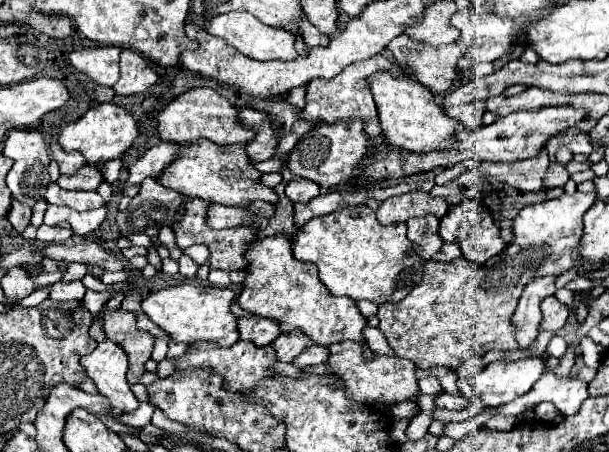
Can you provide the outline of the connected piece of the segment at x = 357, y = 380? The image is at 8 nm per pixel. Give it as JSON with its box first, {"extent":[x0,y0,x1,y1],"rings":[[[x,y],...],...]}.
{"extent":[324,342,418,404],"rings":[[[340,342],[328,346],[328,360],[324,362],[328,366],[328,374],[344,382],[346,394],[350,400],[358,400],[362,404],[396,404],[402,400],[408,400],[410,396],[418,394],[418,378],[416,378],[416,366],[412,360],[398,358],[398,356],[378,356],[374,354],[372,360],[366,360],[362,356],[364,344],[360,342]]]}

